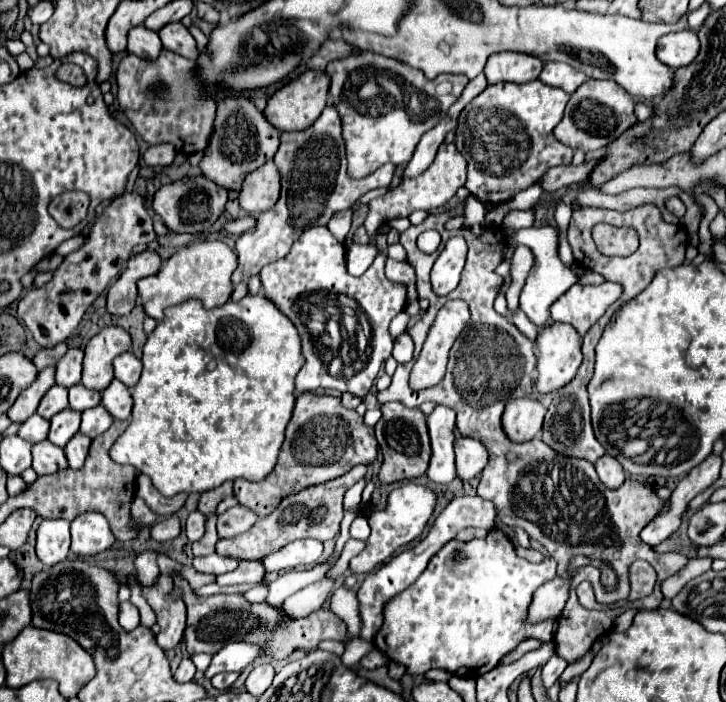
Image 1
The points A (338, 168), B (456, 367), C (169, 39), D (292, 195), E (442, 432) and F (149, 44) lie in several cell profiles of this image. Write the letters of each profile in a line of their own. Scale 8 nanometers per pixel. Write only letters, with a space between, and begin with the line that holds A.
A D
B
C
E
F

